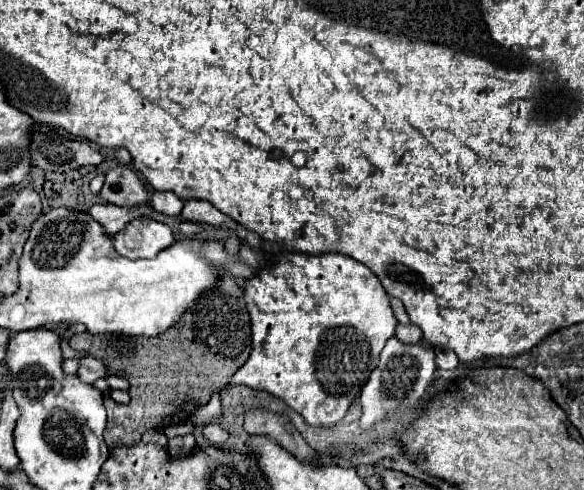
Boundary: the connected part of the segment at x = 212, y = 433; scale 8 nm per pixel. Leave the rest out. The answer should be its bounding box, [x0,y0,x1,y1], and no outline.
[203,424,229,446]

